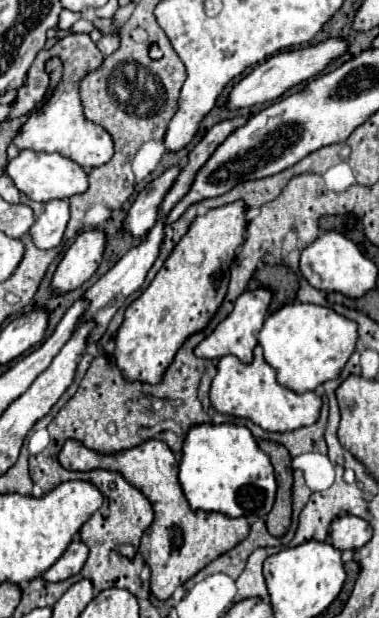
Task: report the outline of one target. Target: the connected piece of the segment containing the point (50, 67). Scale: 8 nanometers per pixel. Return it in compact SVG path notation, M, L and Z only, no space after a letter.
M57 57L51 58L46 62L45 69L50 77L49 90L51 91L47 92L47 98L48 98L53 93L52 90L56 88L56 86L61 80L62 73L63 73L63 64L59 58Z

